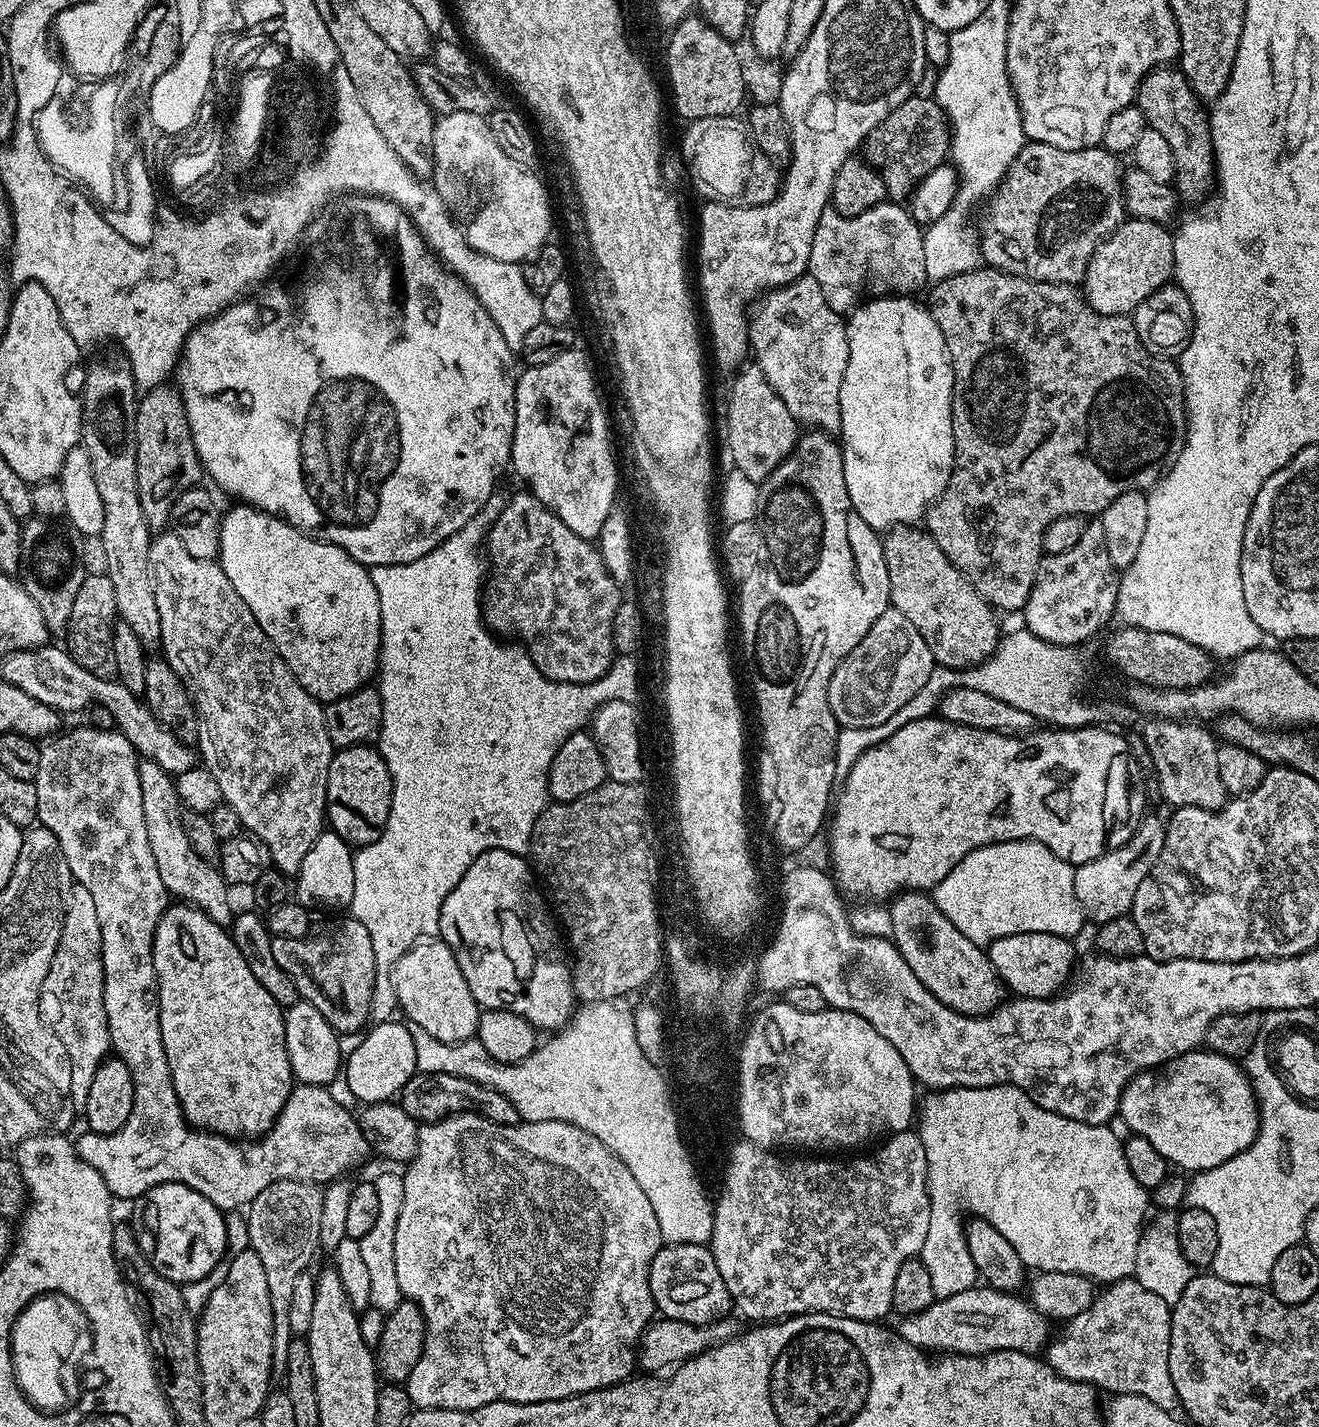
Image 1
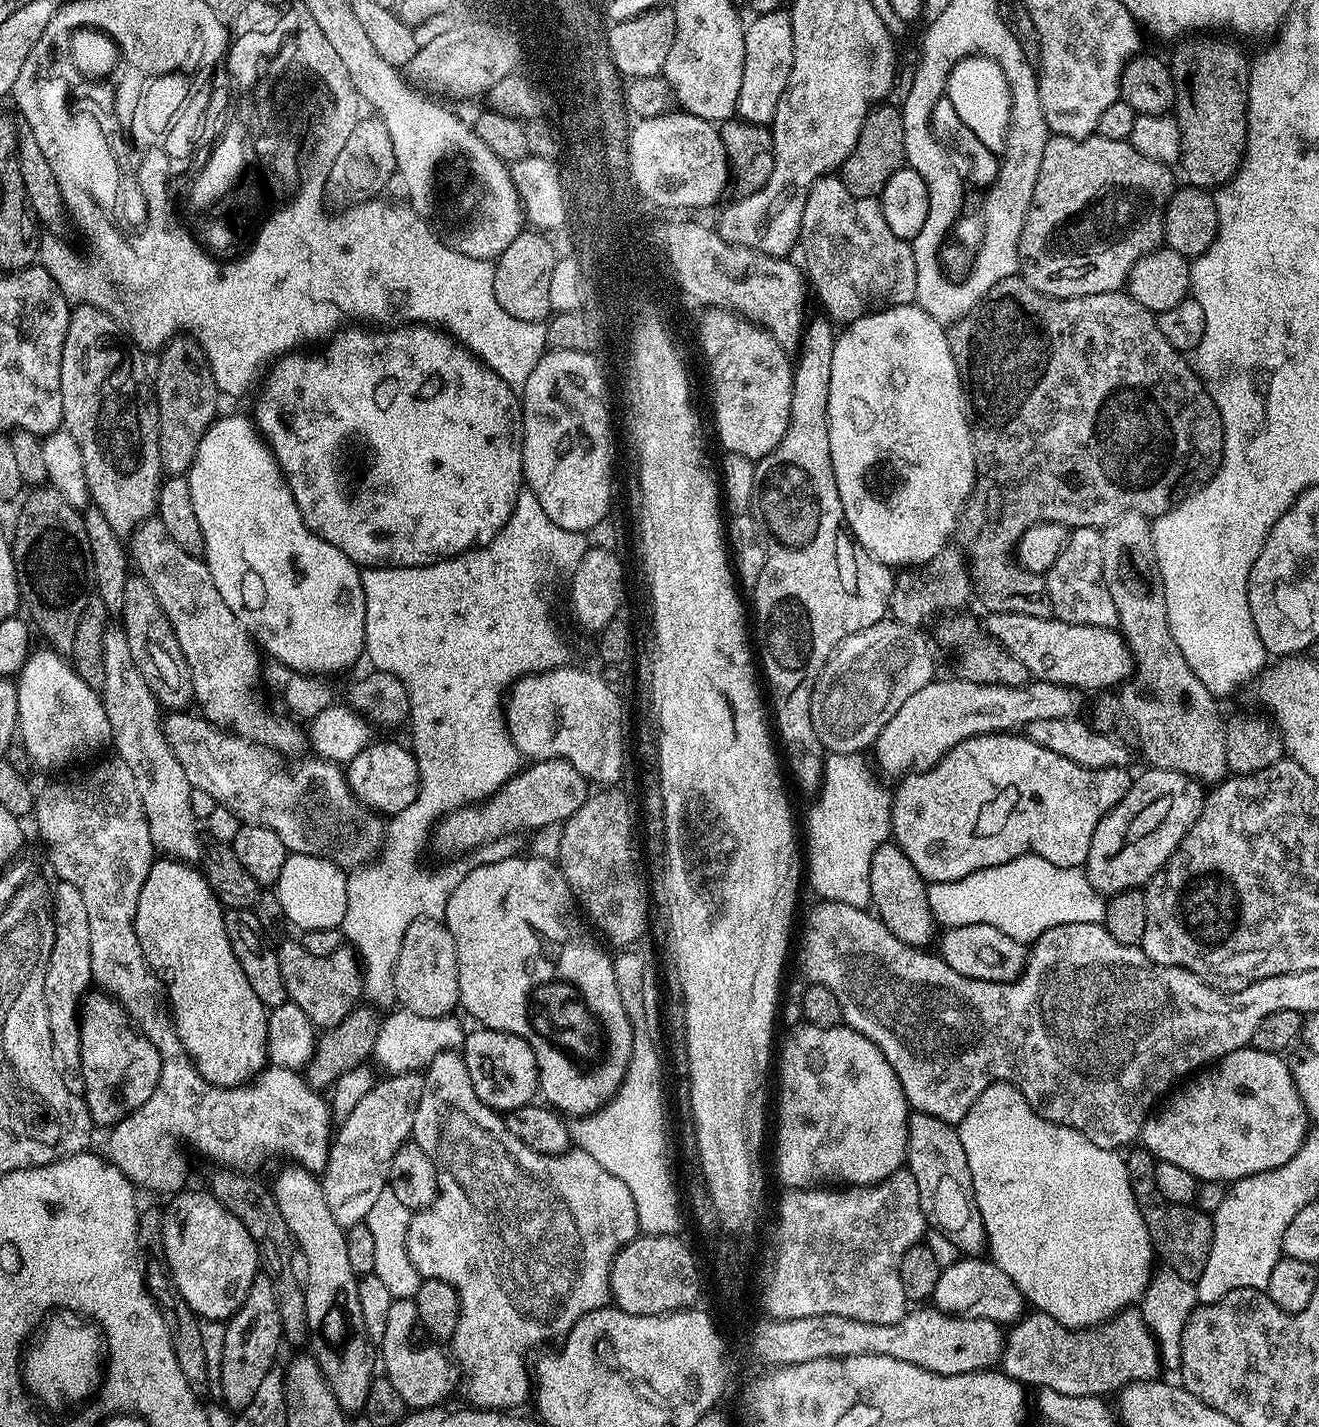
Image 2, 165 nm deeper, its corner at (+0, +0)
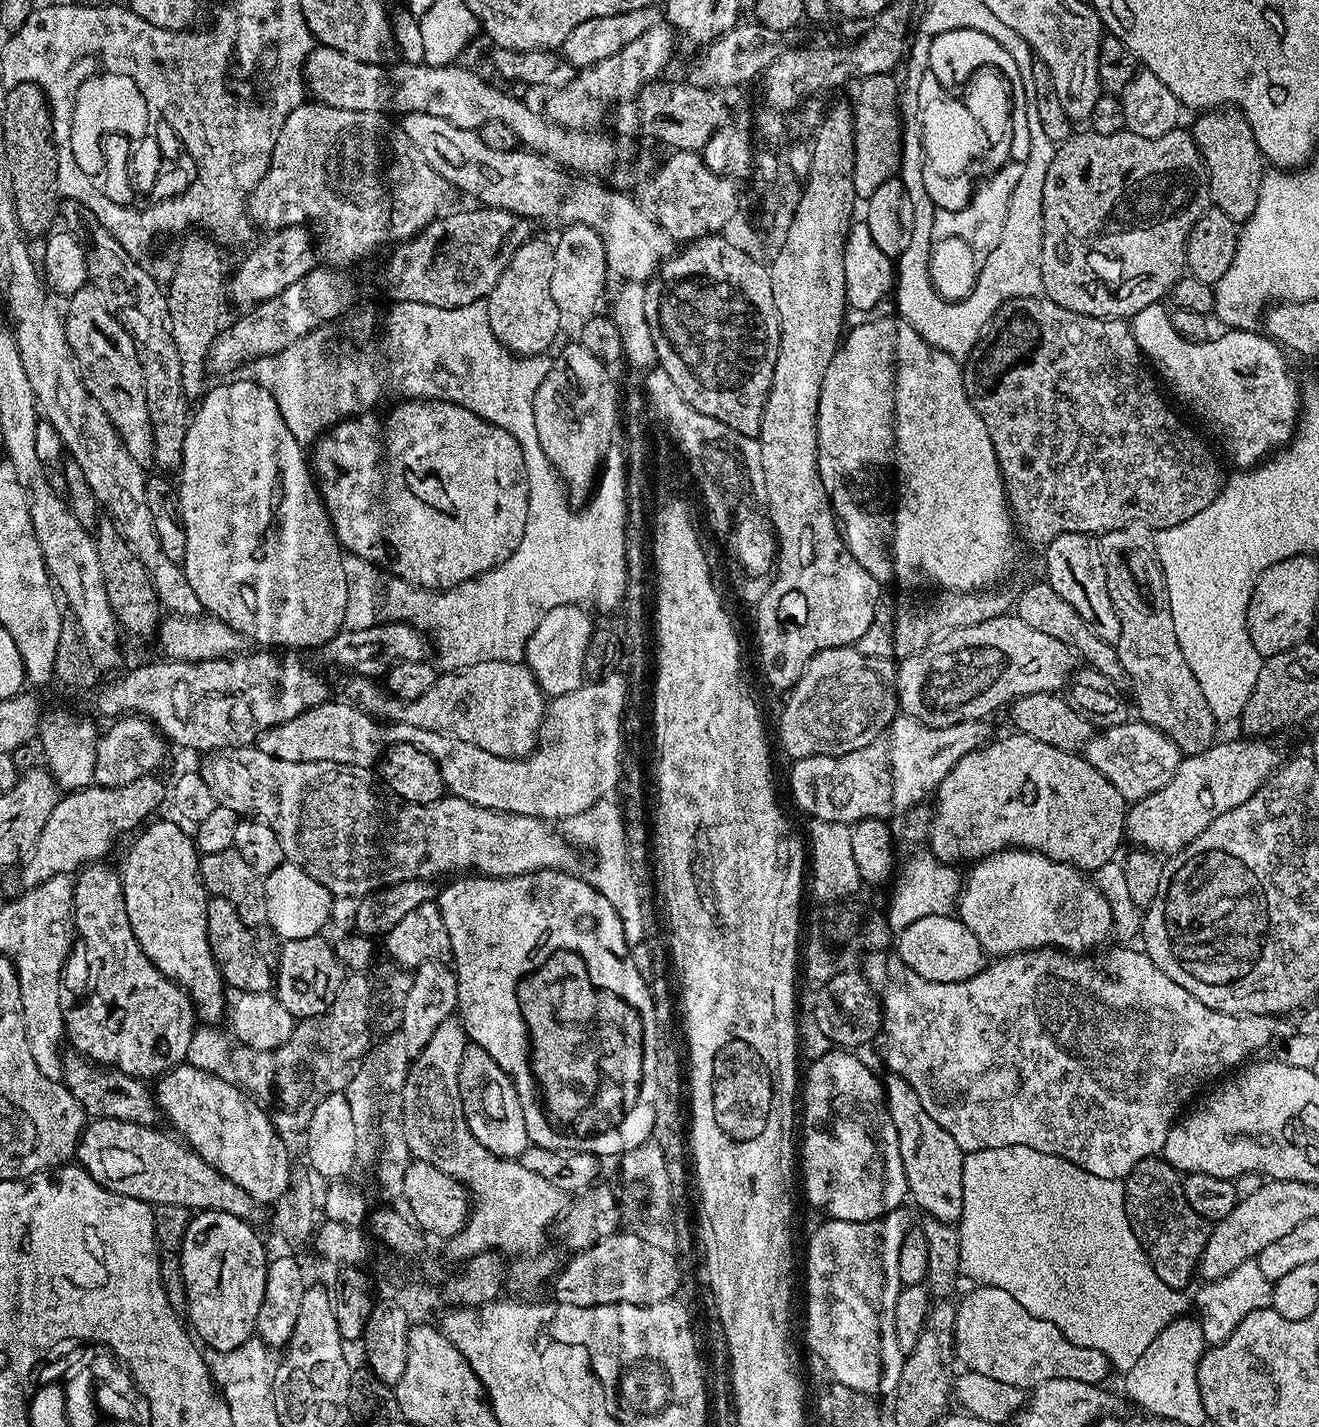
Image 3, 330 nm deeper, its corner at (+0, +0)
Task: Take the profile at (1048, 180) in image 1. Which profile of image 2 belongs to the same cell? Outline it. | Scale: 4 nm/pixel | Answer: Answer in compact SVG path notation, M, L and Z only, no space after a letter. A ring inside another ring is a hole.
M1055 134L1049 135L1046 150L1042 150L1042 166L1038 170L1038 182L1034 182L1032 205L1026 214L1026 222L1022 226L1022 238L1018 242L1019 275L1026 282L1030 282L1030 286L1034 286L1034 290L1058 298L1074 298L1075 296L1121 291L1127 285L1128 275L1133 266L1146 254L1155 252L1164 244L1164 209L1168 207L1168 202L1178 187L1178 181L1172 177L1172 172L1173 169L1169 165L1153 162L1152 159L1138 154L1138 150L1134 150L1134 146L1127 140L1111 140L1095 134L1087 136L1084 140L1075 140Z

